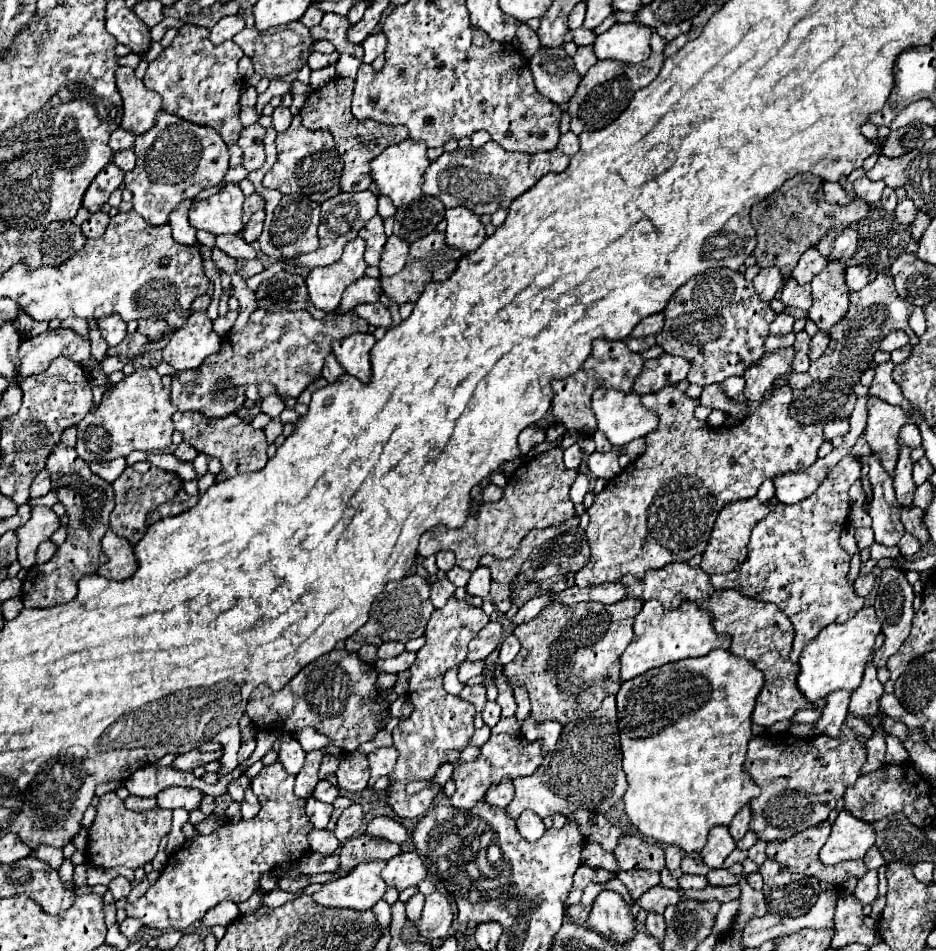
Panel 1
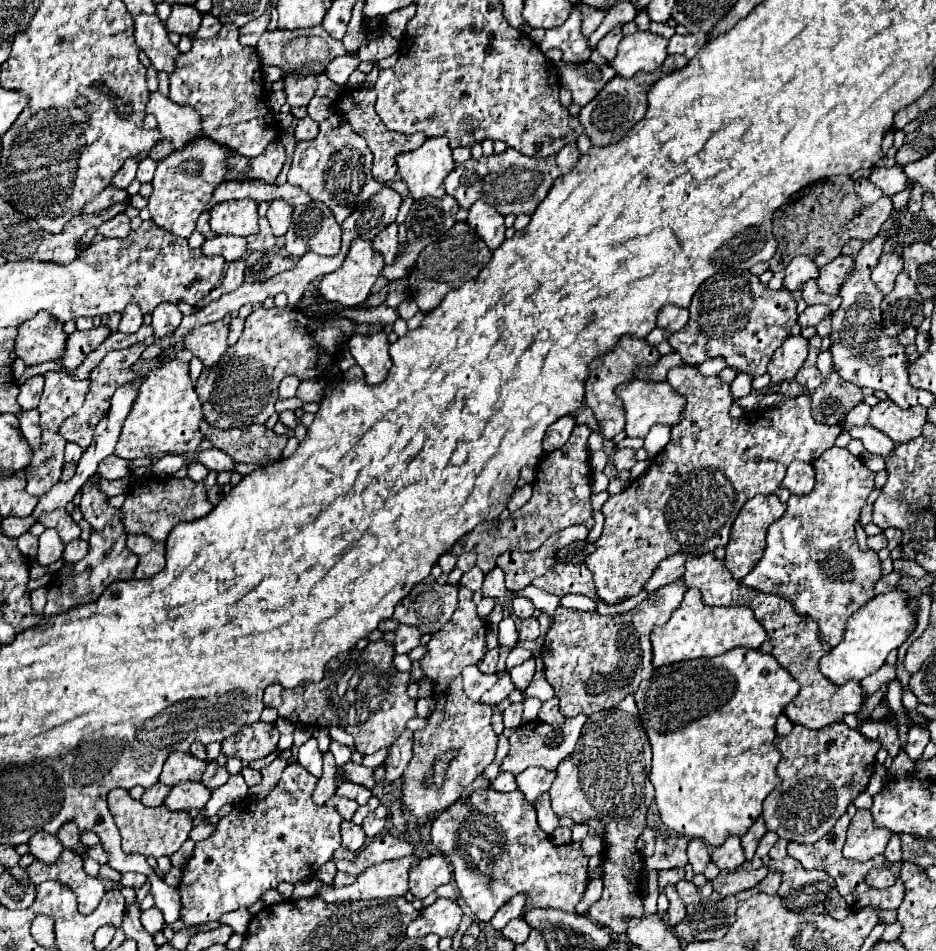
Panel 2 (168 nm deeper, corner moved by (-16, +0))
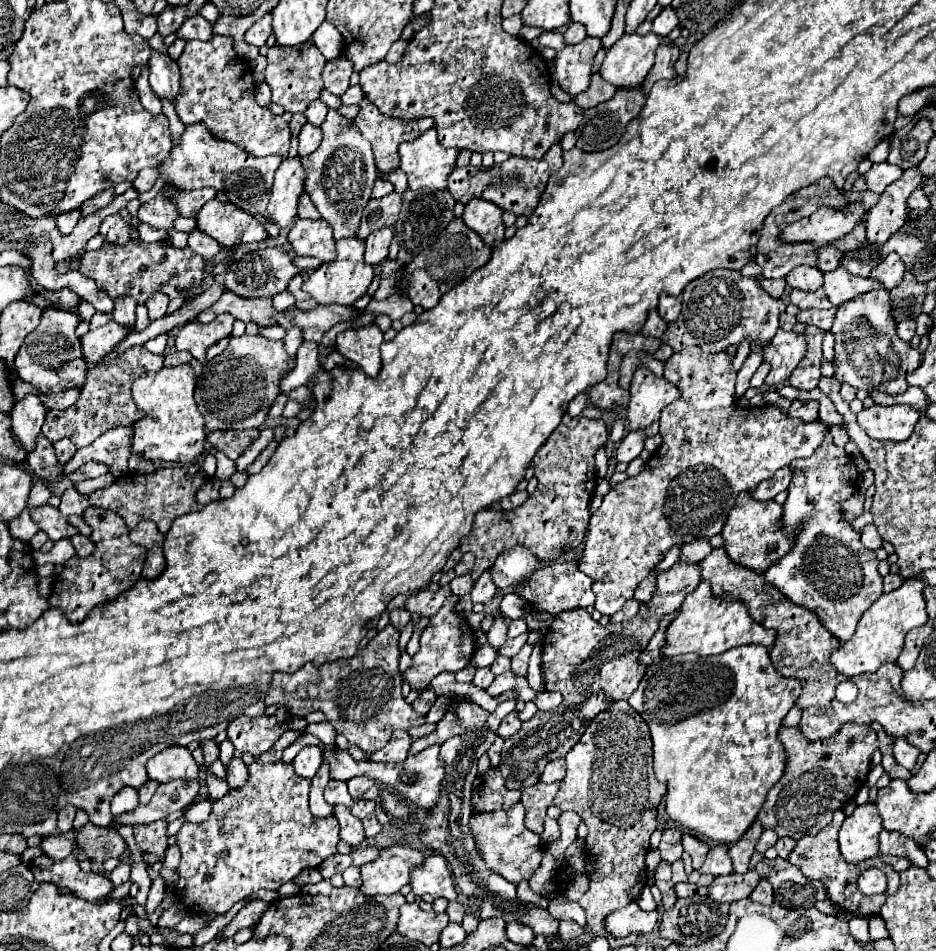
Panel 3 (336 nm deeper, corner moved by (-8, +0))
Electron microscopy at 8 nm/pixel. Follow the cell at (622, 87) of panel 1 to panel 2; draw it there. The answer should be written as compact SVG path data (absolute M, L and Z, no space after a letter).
M672 54L672 56L668 56L668 58L664 60L662 68L656 70L656 72L652 72L652 74L640 72L640 74L632 76L632 78L614 76L614 78L598 92L598 96L580 110L580 116L578 116L580 124L584 126L584 134L590 138L592 146L606 146L606 144L618 142L638 120L644 118L646 106L648 106L646 94L648 94L652 82L656 82L656 80L658 80L660 76L664 76L664 74L670 74L670 72L674 72L674 70L684 68L686 62L688 62L686 56Z

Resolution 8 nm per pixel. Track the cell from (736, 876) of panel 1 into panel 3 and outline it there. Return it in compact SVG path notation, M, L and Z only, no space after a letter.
M748 870L746 874L726 874L714 878L714 882L708 886L708 896L714 902L736 902L742 898L748 898L756 884L760 882L760 874L756 870Z

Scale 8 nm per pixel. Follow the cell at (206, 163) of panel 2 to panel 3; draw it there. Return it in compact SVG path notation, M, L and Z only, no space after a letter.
M164 190L150 202L142 204L142 208L138 210L138 220L150 224L152 228L164 228L166 232L174 226L178 212L176 206L164 196Z

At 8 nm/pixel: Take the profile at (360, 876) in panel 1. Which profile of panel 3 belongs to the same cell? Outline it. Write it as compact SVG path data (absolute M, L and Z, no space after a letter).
M392 844L382 848L378 858L364 864L362 870L362 892L366 896L378 894L396 894L402 886L410 882L410 872L416 866L424 864L424 854L420 850Z

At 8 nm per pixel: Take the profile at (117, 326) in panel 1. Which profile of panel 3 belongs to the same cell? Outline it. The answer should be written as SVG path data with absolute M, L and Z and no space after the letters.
M118 296L114 300L114 322L124 326L134 326L134 310L138 302L132 296Z

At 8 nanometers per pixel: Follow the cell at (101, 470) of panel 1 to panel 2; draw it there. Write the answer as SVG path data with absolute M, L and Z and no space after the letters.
M108 456L100 462L98 474L106 480L126 478L130 474L130 460L124 460L124 458L118 458L118 456Z

